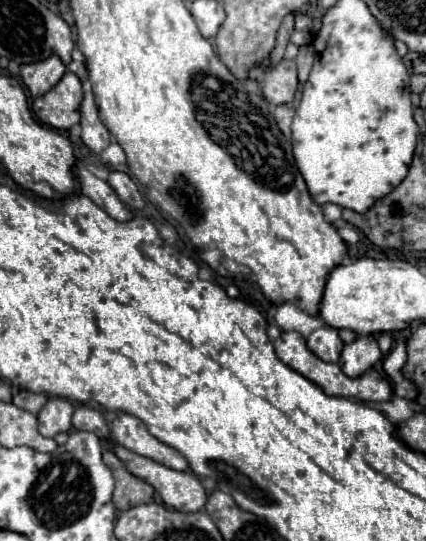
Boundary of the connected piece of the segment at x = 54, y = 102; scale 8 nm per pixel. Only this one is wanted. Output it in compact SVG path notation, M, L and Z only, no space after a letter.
M66 71L66 75L46 95L32 101L32 111L42 123L54 129L70 129L80 121L80 101L82 85L74 73Z

